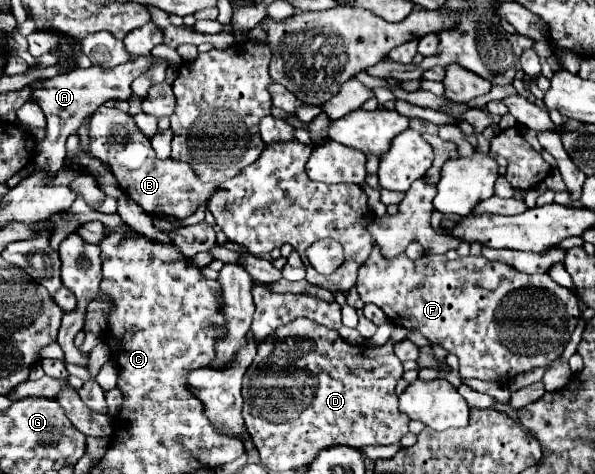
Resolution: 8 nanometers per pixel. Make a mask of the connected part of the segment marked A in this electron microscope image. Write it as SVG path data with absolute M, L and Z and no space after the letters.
M136 58L132 62L120 64L116 68L76 68L68 74L58 74L54 78L48 78L44 82L32 82L30 84L30 96L38 106L44 110L48 118L46 138L36 146L36 154L32 158L34 170L50 170L50 174L58 174L58 170L64 168L66 158L66 138L70 134L76 134L82 120L92 114L100 104L106 100L128 100L128 88L132 80L136 80L140 74L144 74L152 66L154 58Z

